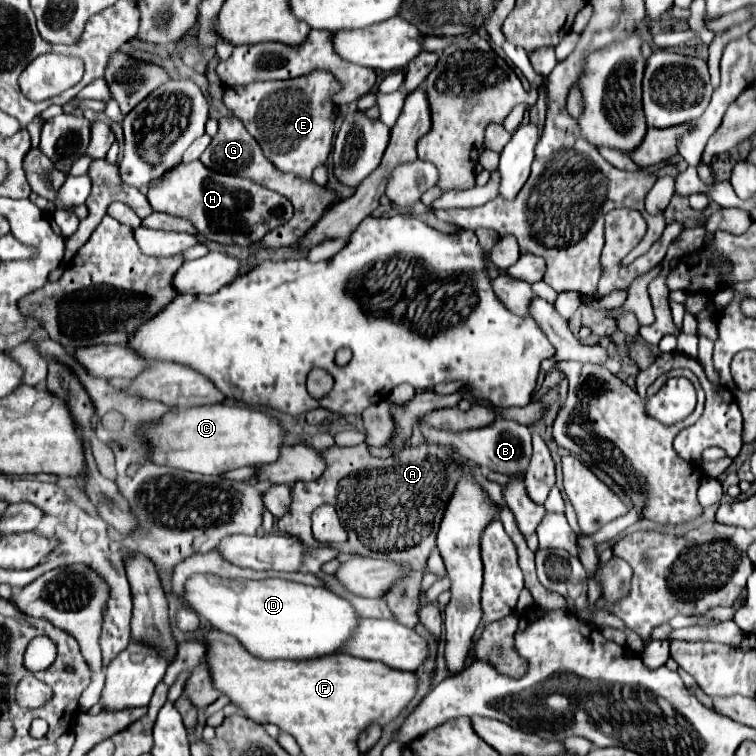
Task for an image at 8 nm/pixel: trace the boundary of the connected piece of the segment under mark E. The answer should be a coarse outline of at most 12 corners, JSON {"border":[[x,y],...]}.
{"border":[[330,72],[226,88],[280,172],[312,180],[332,152]]}

